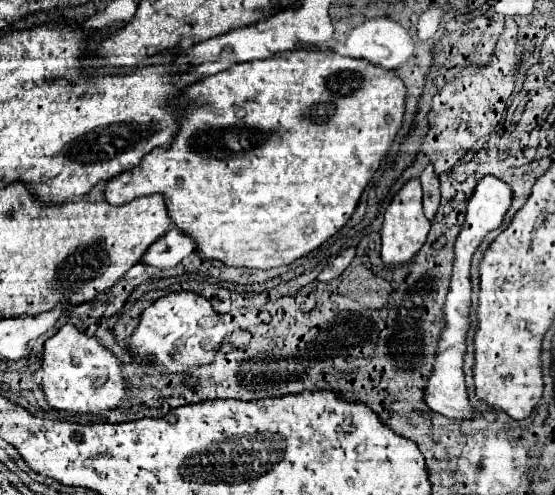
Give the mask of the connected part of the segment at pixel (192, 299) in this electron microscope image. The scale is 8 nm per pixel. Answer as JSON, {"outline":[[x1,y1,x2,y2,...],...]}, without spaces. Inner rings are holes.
{"outline":[[170,292,162,298,158,298,156,302,152,302,140,316,140,324,138,328,134,330,134,334,128,338,128,348,140,356,140,362,142,358,148,358,152,364,156,366,162,366,164,370,168,372,180,372,180,370,186,370,190,366,202,366,202,364,210,364,214,358,216,358,216,352,220,350,222,346,222,340,224,340,224,328,222,328,222,322,218,318,218,314,214,312,214,308,210,306,210,302,196,294,196,292]]}

